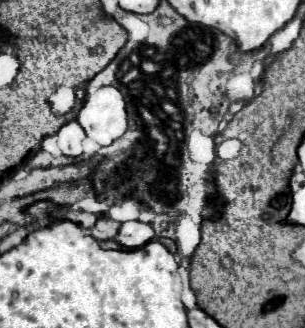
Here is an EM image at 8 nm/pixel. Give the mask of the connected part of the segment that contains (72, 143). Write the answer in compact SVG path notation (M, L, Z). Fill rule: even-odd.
M77 119L65 123L59 129L59 149L63 155L69 157L77 157L83 153L83 139L85 139L85 131L83 127L77 123Z

